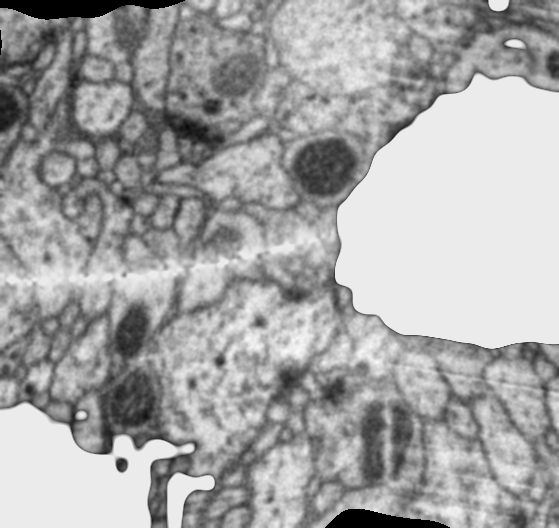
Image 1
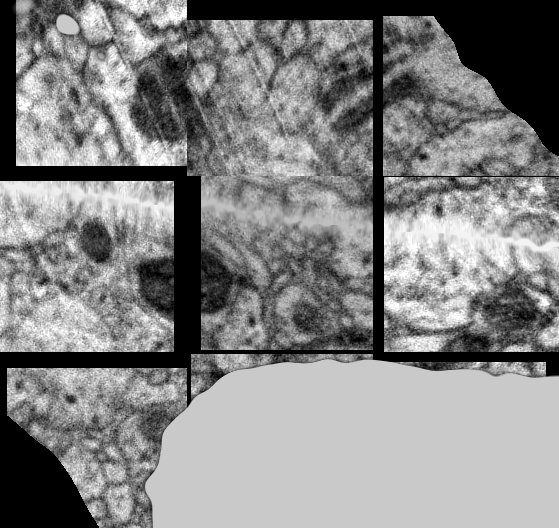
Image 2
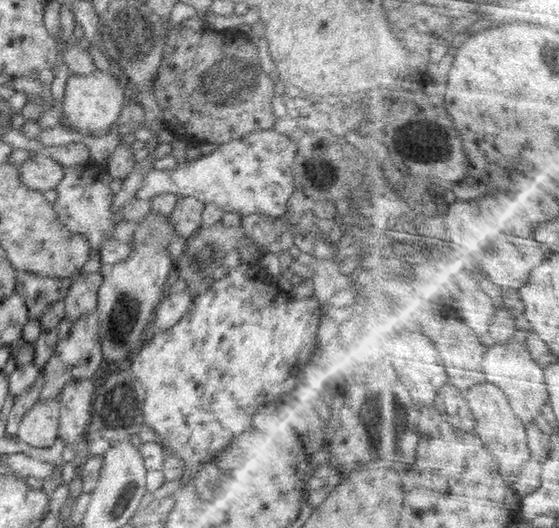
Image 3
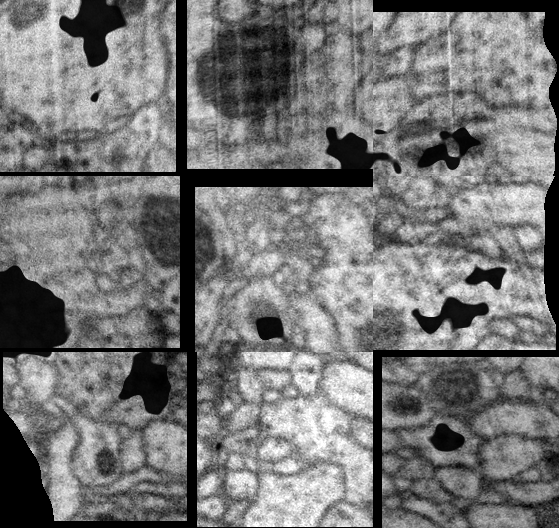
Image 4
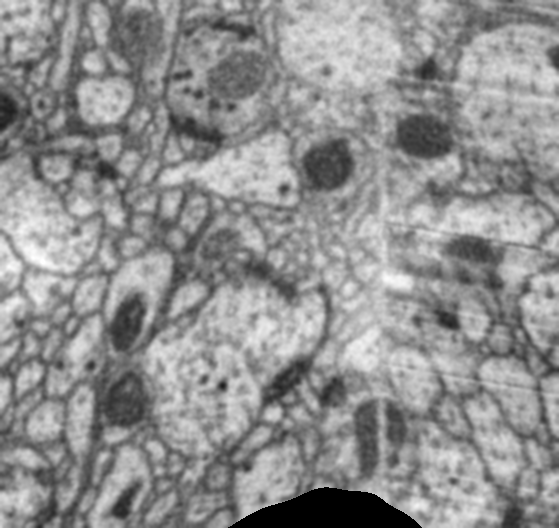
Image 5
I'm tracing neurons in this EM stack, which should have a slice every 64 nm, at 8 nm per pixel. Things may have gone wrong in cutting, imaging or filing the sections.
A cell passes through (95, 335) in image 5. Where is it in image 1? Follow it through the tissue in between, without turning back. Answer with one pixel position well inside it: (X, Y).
(87, 365)

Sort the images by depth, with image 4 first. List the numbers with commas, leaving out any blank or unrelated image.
4, 2, 1, 5, 3

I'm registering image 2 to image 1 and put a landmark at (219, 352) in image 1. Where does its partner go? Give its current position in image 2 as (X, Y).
(412, 273)

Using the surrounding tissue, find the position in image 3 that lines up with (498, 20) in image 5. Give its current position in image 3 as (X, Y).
(493, 26)

